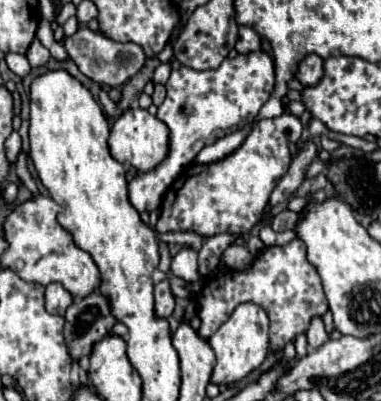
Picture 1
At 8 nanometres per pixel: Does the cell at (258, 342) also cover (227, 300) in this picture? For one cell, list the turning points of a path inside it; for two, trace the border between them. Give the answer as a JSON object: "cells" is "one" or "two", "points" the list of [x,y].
{"cells":"two","points":[[208,341],[228,320],[228,317],[230,317],[240,303],[252,302],[263,307],[268,314],[271,350]]}

